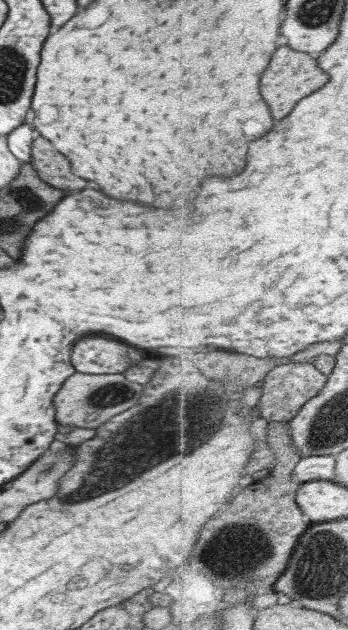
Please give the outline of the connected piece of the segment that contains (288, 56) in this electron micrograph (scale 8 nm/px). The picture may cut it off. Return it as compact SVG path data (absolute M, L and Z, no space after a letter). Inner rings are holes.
M284 46L282 50L278 50L278 58L274 58L274 66L270 66L270 70L266 72L266 78L262 82L262 92L266 94L266 100L270 102L276 118L286 118L294 110L288 106L296 106L296 102L318 92L320 88L324 88L330 82L330 74L326 74L326 69L320 68L318 62L320 60L314 58L312 54L296 52L290 46Z

